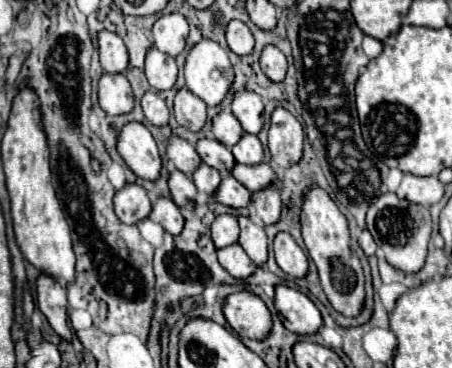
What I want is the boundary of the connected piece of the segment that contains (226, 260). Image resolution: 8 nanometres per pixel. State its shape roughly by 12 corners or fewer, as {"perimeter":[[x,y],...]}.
{"perimeter":[[239,245],[217,251],[219,263],[247,279],[257,269]]}

